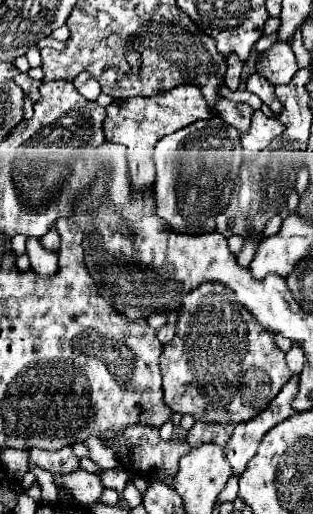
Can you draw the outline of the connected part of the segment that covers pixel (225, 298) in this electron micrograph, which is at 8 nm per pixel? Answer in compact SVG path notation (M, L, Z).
M202 282L196 290L184 296L184 304L178 312L176 336L162 350L160 370L164 400L174 412L192 414L194 420L200 422L230 424L248 422L250 418L260 414L260 410L264 410L264 406L268 406L272 398L276 398L276 394L292 376L286 366L284 352L274 344L274 334L260 328L252 314L244 310L242 304L234 302L234 292L220 282Z

